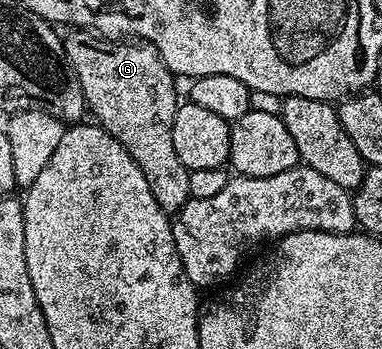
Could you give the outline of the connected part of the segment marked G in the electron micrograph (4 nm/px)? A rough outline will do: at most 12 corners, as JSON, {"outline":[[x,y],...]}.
{"outline":[[72,30],[87,111],[157,205],[191,198],[173,149],[176,76],[149,43]]}

